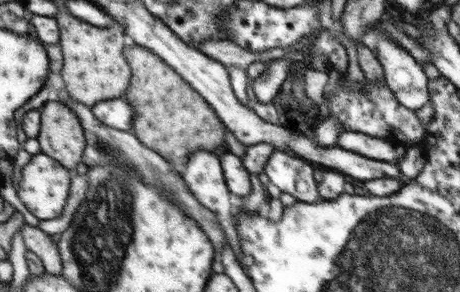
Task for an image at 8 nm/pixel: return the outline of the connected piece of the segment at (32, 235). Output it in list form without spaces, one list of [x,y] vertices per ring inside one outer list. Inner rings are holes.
[[[24,223],[24,227],[21,229],[23,242],[25,242],[28,251],[32,251],[42,259],[45,272],[49,275],[60,275],[63,265],[57,243],[47,233],[39,228],[30,227],[27,223]]]

